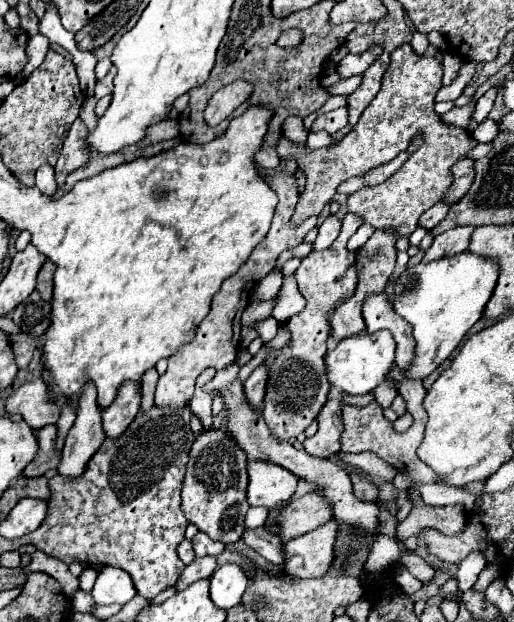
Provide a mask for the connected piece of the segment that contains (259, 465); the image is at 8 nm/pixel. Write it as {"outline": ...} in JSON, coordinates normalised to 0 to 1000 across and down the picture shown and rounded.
{"outline":[[[490,740],[482,746],[482,768],[482,807],[514,817],[564,804],[580,778],[568,759],[518,740]]]}

